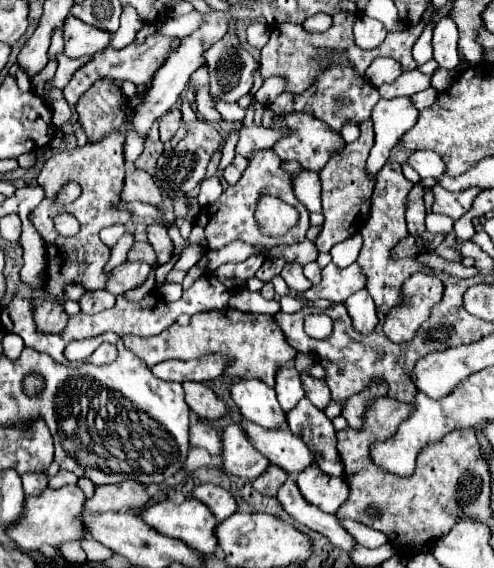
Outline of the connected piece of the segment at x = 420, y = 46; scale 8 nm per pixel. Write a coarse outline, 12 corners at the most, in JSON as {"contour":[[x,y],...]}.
{"contour":[[434,20],[424,28],[413,46],[418,66],[433,58],[431,45]]}

